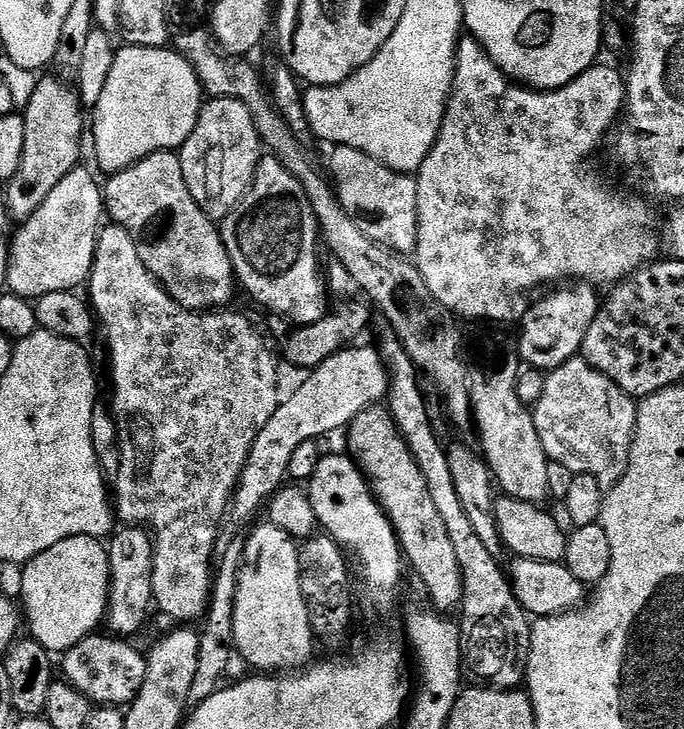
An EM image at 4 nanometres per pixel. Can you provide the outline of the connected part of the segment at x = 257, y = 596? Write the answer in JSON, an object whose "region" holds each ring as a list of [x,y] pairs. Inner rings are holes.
{"region":[[[264,522],[261,528],[246,536],[234,602],[233,642],[239,658],[241,656],[252,670],[287,674],[303,669],[313,659],[314,635],[302,594],[300,551],[293,536],[275,528],[271,522]]]}

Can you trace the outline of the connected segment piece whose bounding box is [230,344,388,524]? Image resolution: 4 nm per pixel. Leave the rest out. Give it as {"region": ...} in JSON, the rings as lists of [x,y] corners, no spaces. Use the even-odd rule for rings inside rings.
{"region":[[[363,344],[349,346],[334,353],[326,362],[311,369],[308,376],[292,393],[281,399],[276,412],[262,426],[248,455],[244,472],[236,491],[232,493],[230,520],[240,524],[252,520],[256,511],[263,509],[272,496],[289,479],[291,455],[304,442],[319,441],[339,428],[347,429],[353,420],[370,408],[377,407],[388,394],[388,367],[379,351]]]}

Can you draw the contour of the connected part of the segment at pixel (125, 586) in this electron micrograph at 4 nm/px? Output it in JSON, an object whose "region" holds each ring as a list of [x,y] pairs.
{"region":[[[124,526],[107,541],[106,547],[112,579],[108,587],[106,628],[117,637],[132,638],[132,635],[143,626],[144,619],[148,616],[148,607],[151,609],[154,604],[152,599],[152,571],[156,553],[154,540],[143,527]]]}

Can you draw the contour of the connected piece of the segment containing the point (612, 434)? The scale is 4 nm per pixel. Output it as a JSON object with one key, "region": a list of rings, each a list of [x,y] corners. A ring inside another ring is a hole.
{"region":[[[573,358],[562,366],[551,369],[544,380],[544,389],[534,404],[536,429],[538,438],[542,438],[542,446],[546,450],[549,461],[566,466],[577,476],[589,476],[600,483],[601,488],[612,488],[622,478],[628,465],[632,436],[636,432],[637,401],[627,396],[610,378],[594,370],[582,358]]]}

